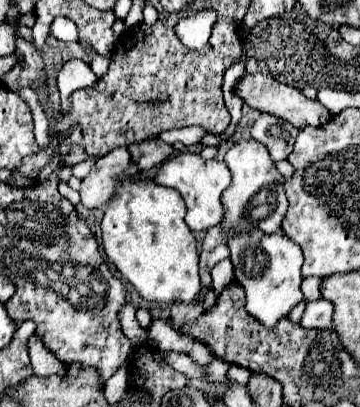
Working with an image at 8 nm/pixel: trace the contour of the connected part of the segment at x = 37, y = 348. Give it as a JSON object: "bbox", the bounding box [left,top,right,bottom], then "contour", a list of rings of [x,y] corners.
{"bbox":[28,335,66,377],"contour":[[[32,335],[28,339],[28,353],[30,353],[30,359],[32,359],[34,375],[38,375],[38,377],[60,375],[62,377],[66,373],[66,365],[60,363],[50,351],[46,351],[46,345],[38,335]]]}

